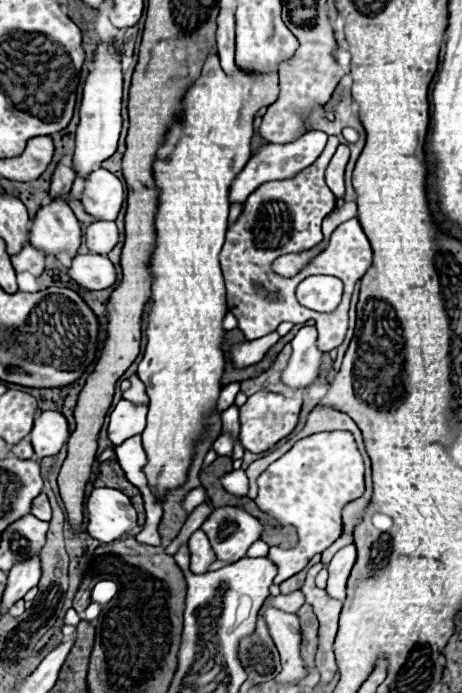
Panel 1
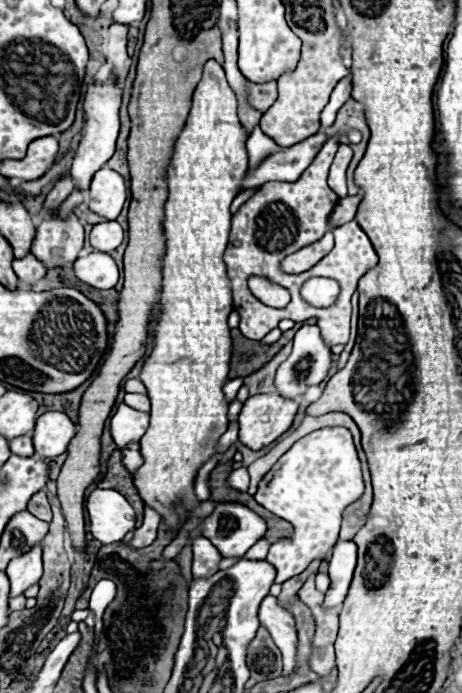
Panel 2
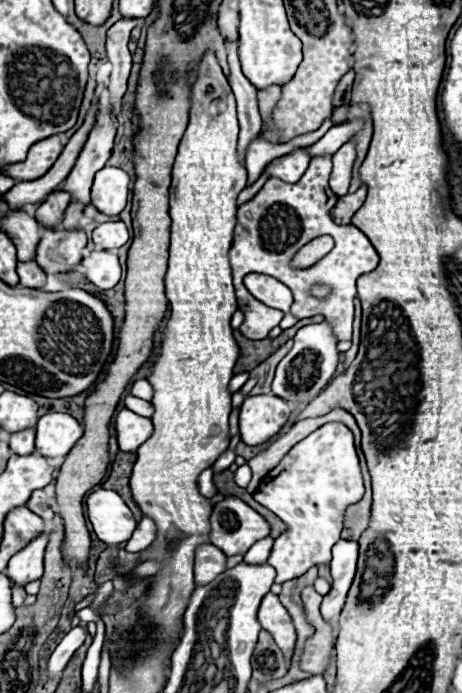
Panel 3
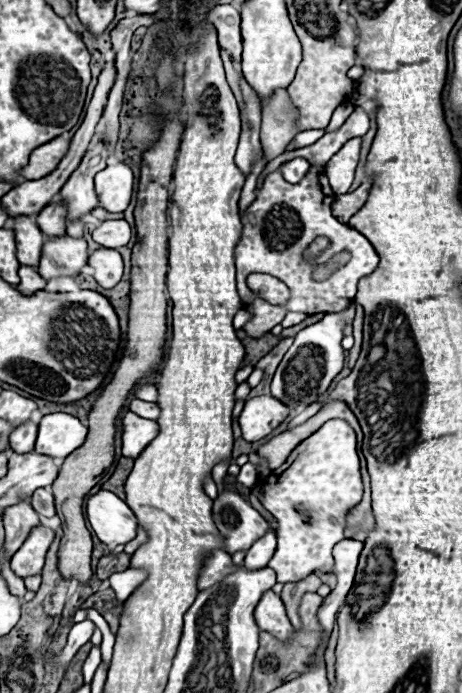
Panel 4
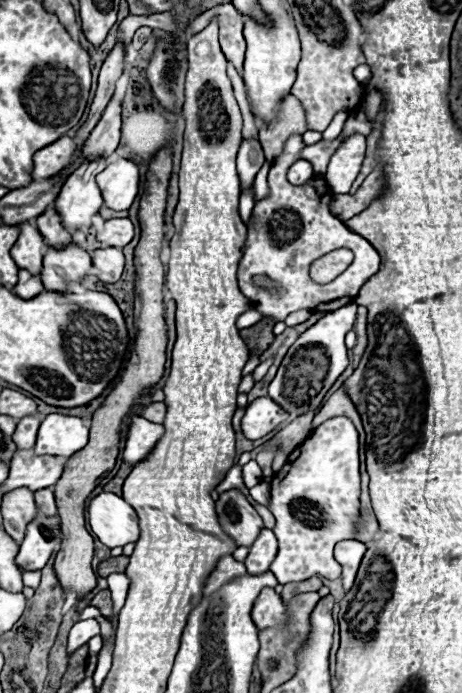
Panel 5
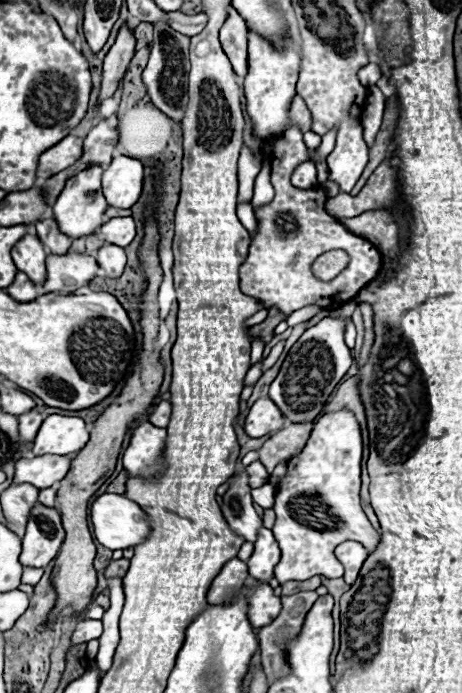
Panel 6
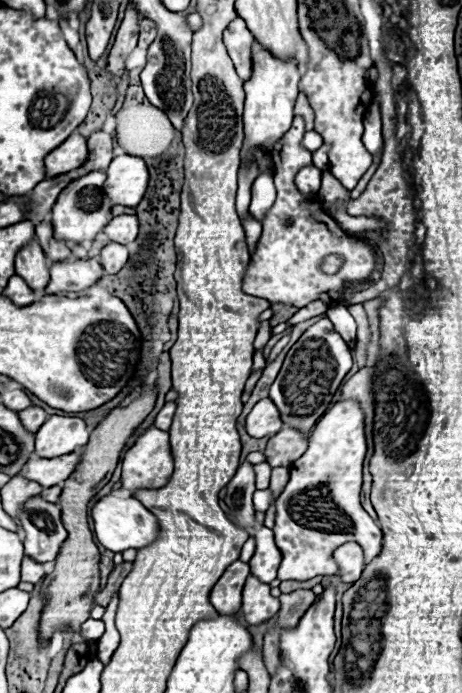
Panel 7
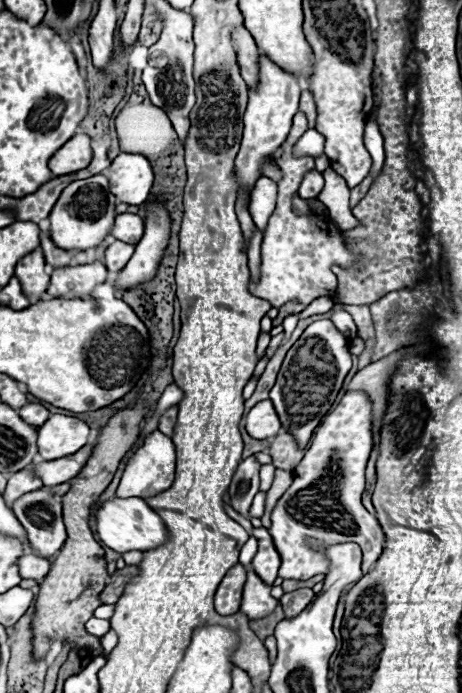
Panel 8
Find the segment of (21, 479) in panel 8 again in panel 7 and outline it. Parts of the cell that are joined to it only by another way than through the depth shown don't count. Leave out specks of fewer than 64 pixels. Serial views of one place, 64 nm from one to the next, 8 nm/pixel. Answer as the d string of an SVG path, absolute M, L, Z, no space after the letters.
M14 476L10 478L10 482L2 488L2 504L4 504L4 510L8 512L8 516L12 520L16 520L18 524L18 532L22 532L22 524L20 524L20 512L24 508L24 504L38 496L42 492L42 486L40 484L34 484L32 480L26 480L22 476Z

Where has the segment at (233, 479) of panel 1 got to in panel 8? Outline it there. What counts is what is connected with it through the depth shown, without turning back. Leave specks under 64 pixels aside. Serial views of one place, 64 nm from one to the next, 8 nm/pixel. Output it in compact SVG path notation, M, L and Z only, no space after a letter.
M262 464L262 468L260 468L260 490L268 490L270 488L270 484L272 484L272 480L274 480L274 466L272 464Z

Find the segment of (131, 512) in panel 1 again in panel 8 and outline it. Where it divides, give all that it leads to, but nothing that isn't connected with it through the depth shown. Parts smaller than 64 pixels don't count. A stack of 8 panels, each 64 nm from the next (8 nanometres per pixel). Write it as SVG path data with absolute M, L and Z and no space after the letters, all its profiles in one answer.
M110 498L96 510L96 532L100 542L120 554L128 550L150 550L166 542L168 534L162 518L142 498Z

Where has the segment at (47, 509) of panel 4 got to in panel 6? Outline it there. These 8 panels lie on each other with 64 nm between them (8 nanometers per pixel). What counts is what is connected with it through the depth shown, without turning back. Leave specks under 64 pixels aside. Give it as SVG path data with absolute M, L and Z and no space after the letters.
M55 486L44 488L38 494L38 502L44 504L44 506L48 506L48 508L56 508L56 494L57 488Z

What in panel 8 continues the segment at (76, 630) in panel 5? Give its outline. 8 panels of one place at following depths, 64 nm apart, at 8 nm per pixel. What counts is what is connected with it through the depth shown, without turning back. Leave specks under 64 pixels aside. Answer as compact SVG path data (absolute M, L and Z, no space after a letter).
M90 618L86 622L86 632L92 636L104 636L110 630L110 622L108 620L100 620L100 618Z

